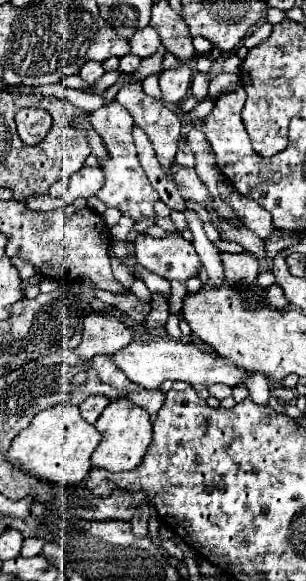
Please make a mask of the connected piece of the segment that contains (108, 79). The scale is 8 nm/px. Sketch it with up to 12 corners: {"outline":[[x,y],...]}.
{"outline":[[108,70],[102,78],[96,80],[96,92],[106,88],[118,80],[120,70]]}

